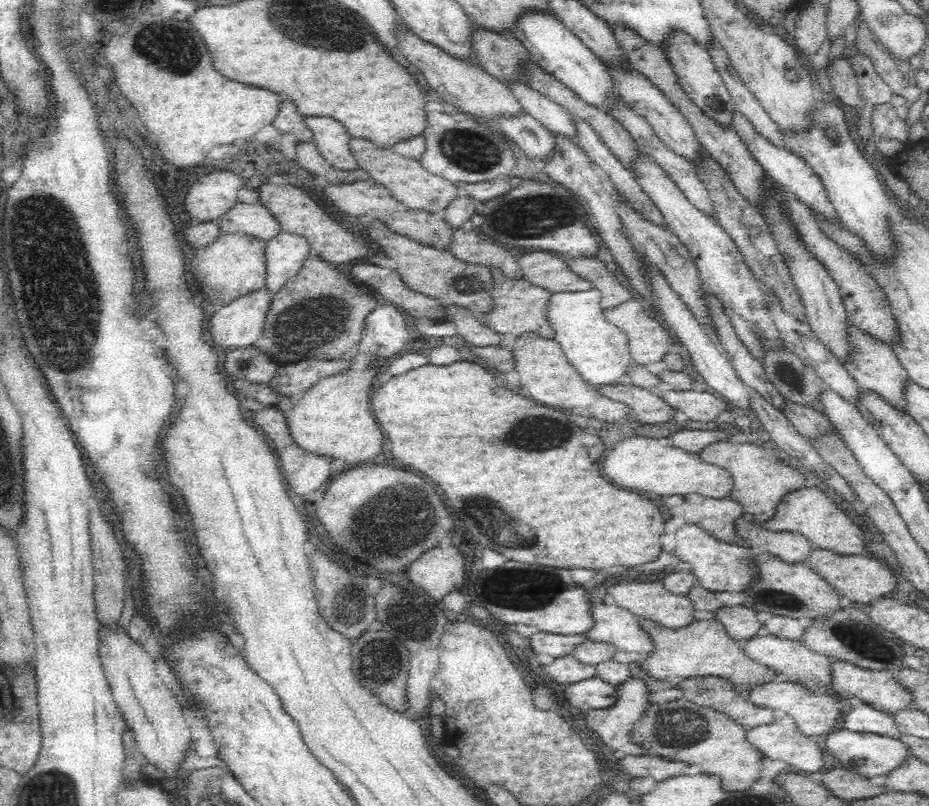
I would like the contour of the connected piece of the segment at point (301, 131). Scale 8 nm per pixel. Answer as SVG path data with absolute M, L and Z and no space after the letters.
M287 97L282 102L273 125L281 133L298 137L301 142L312 142L314 139L314 133L306 125L305 115L300 113L298 105Z

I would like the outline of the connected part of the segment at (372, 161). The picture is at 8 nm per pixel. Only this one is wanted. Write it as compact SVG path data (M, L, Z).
M352 137L350 149L352 149L360 169L368 171L376 182L392 189L394 197L398 197L398 200L408 208L426 209L433 213L440 212L440 210L446 210L450 206L450 202L462 193L456 183L426 170L420 159L402 156L390 149L378 148L371 140L364 138Z

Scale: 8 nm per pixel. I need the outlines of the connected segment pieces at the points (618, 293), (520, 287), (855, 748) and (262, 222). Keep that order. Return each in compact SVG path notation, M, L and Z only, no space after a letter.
M597 256L573 258L569 268L578 275L586 277L602 291L602 307L605 309L616 308L622 302L639 297L634 295L630 288L626 288L626 285Z
M492 267L491 272L496 281L496 288L492 290L492 295L496 299L496 308L494 312L486 314L489 315L488 325L495 331L514 336L514 338L525 332L538 332L542 336L554 339L556 333L550 319L550 308L552 308L552 296L555 292L523 277L512 278L504 274L499 267Z
M841 728L834 731L834 734L829 734L826 743L826 748L832 752L837 762L842 763L842 767L860 771L877 780L881 780L883 776L896 770L908 757L912 756L908 746L900 739L893 739L873 732Z
M260 199L257 202L238 201L218 221L222 233L245 232L264 240L283 231L278 217Z

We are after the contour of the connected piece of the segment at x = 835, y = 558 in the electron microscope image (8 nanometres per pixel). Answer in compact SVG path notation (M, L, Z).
M816 547L810 554L810 558L806 560L806 564L826 577L830 584L838 588L843 597L846 596L852 601L864 604L876 602L896 591L896 586L898 586L898 572L892 563L886 558L871 555L870 552L837 553L827 548Z

